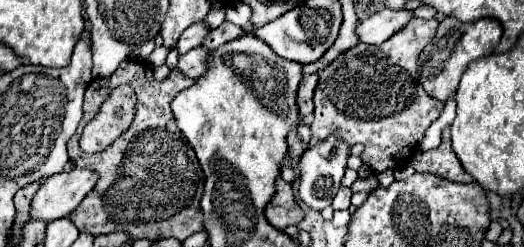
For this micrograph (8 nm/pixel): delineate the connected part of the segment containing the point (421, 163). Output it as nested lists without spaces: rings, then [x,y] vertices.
[[[448,126],[442,130],[442,142],[438,148],[412,156],[412,168],[416,172],[432,172],[454,182],[474,182],[474,178],[460,166],[460,160],[452,150]]]

